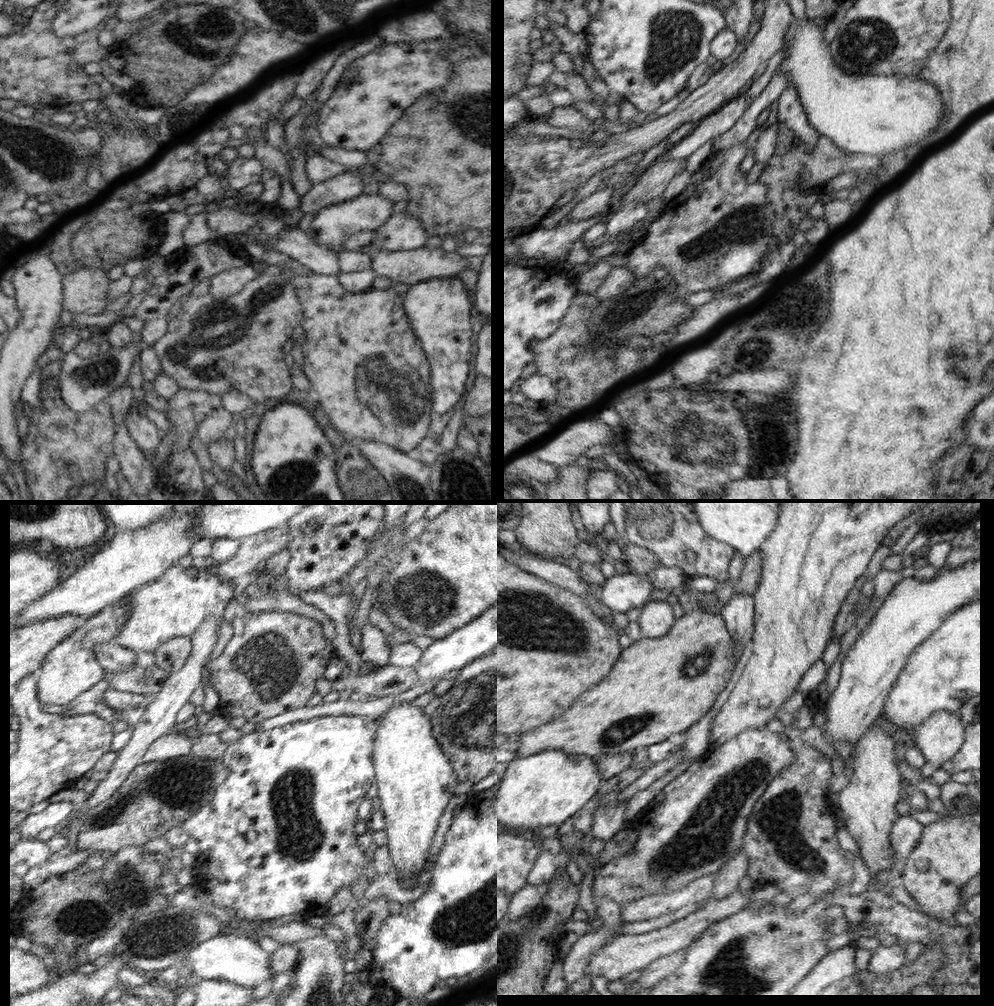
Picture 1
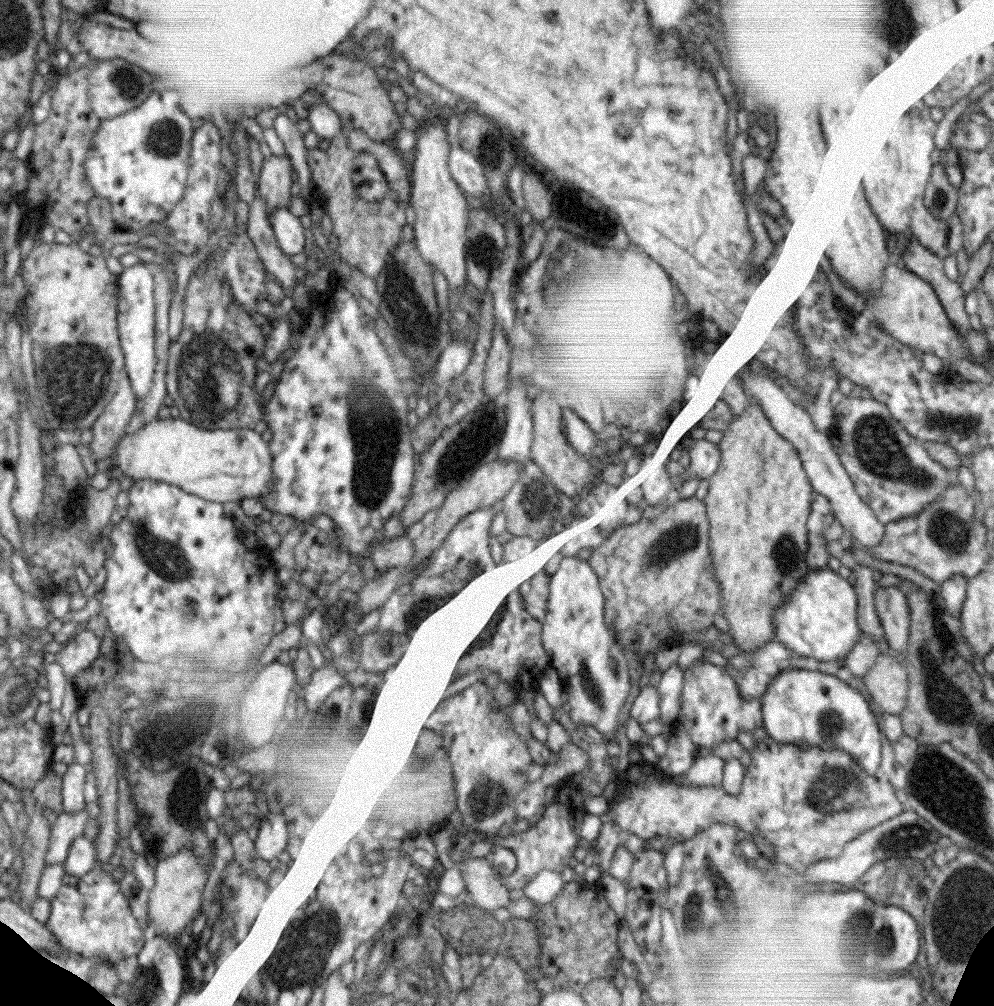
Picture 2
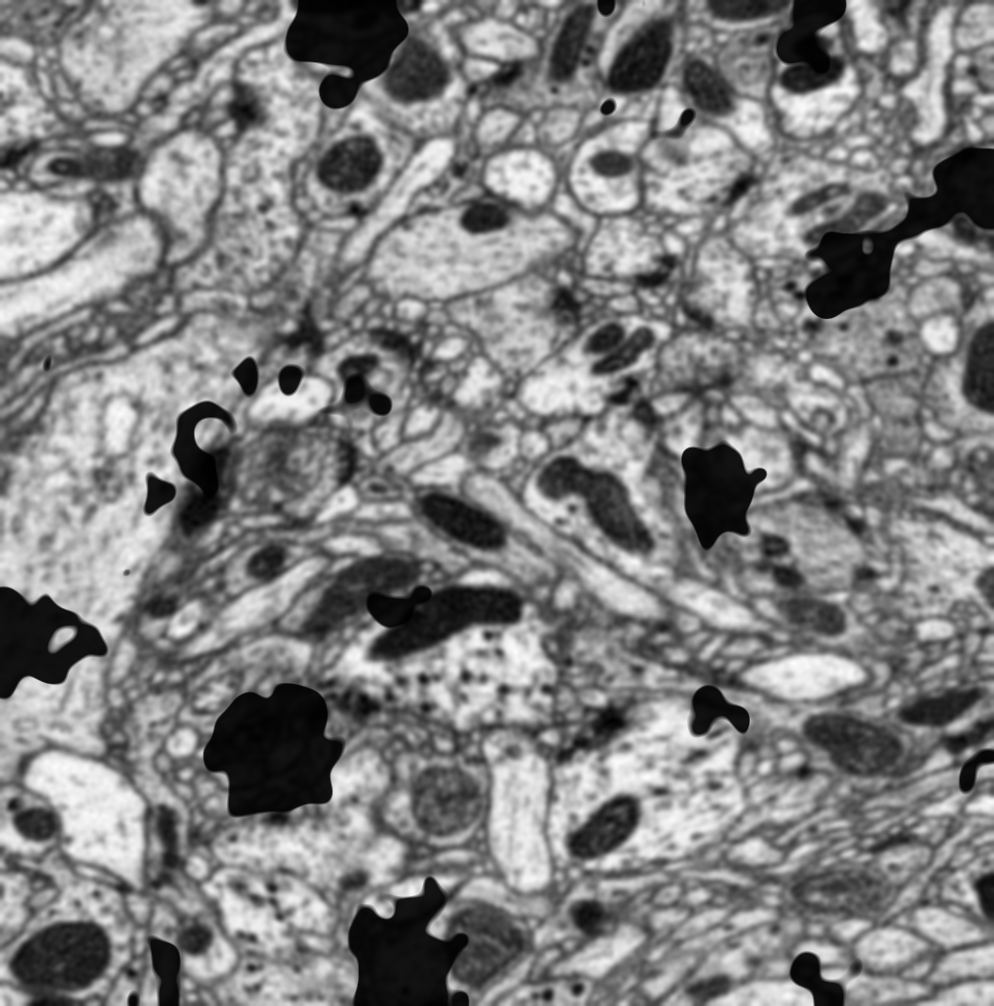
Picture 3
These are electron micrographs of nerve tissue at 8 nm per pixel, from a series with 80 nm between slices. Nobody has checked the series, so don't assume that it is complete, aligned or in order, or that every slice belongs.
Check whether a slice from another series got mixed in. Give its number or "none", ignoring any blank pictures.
none

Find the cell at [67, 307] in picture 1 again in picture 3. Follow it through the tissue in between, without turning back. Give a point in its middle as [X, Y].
[936, 293]

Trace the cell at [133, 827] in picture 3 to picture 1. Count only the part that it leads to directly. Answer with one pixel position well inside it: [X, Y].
[875, 113]

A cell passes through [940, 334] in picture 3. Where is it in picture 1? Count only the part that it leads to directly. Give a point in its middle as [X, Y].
[39, 285]

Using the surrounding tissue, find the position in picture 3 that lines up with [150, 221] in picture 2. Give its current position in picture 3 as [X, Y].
[326, 895]

